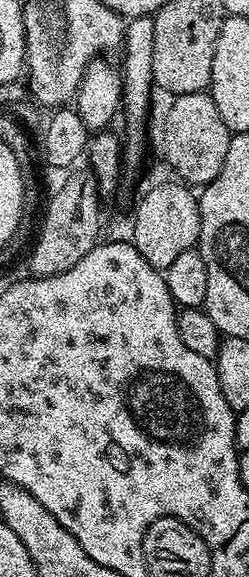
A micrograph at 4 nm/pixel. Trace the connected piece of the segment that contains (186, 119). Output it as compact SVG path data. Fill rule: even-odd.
M208 91L186 93L175 96L171 100L168 112L164 115L164 159L172 166L172 171L177 180L191 185L193 188L203 188L205 183L214 181L218 173L222 173L222 161L226 161L226 149L230 145L233 132L228 130L226 121L222 121L218 113L218 105L214 105Z

